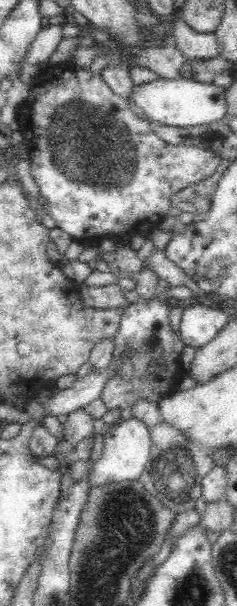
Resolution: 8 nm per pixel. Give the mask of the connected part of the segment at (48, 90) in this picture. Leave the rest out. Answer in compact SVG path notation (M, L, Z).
M67 61L54 66L44 67L41 73L30 83L29 97L21 103L22 111L17 119L20 131L26 139L26 146L23 148L24 156L30 161L30 174L33 182L39 189L39 198L44 199L45 209L50 217L55 220L56 227L65 231L71 241L79 241L85 245L99 245L103 238L111 238L113 241L131 244L135 236L148 236L151 231L158 227L163 217L173 208L171 204L179 193L187 187L193 186L205 180L211 175L219 163L219 157L205 148L194 145L173 145L157 136L152 123L141 116L133 113L133 107L123 96L119 96L103 82L101 75L91 75L89 71L77 67L72 61Z

